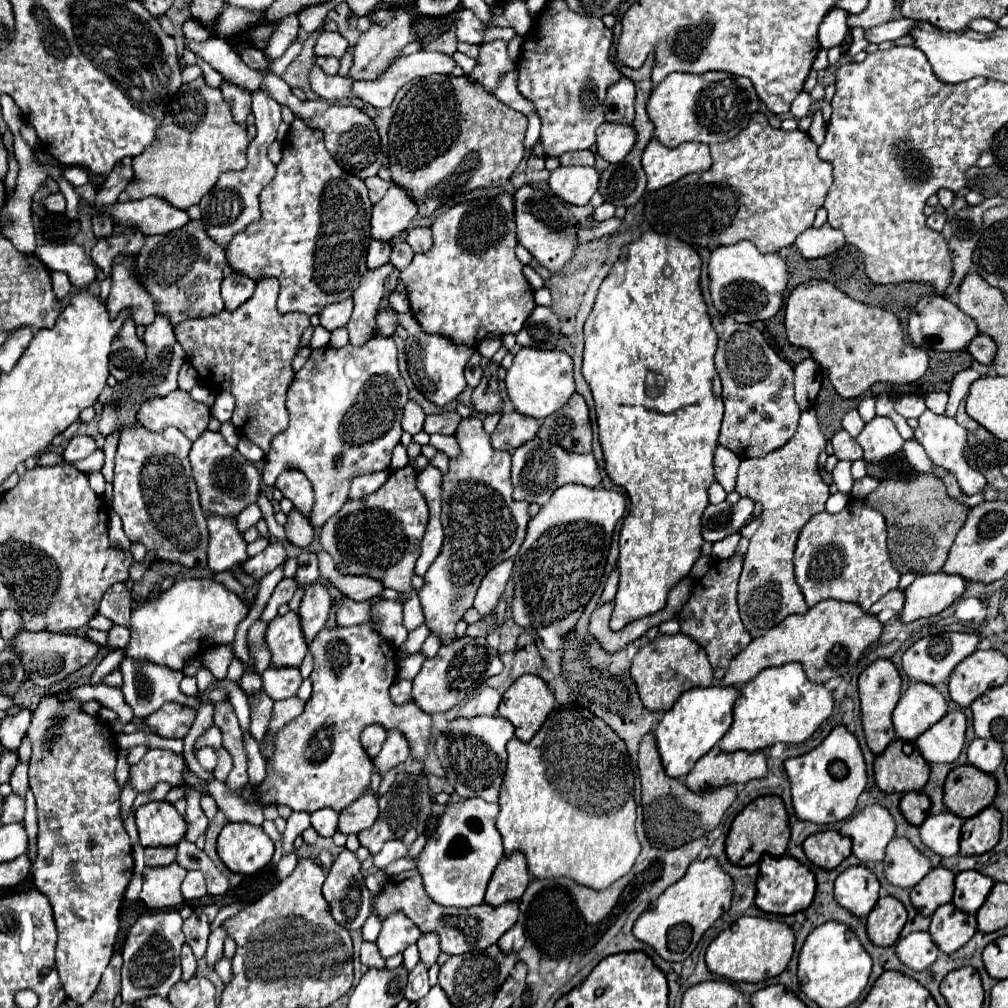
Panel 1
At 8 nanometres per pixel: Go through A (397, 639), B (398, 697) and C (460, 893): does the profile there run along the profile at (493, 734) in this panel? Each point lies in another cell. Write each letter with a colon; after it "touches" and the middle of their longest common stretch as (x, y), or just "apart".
A: apart
B: apart
C: touches (478, 797)

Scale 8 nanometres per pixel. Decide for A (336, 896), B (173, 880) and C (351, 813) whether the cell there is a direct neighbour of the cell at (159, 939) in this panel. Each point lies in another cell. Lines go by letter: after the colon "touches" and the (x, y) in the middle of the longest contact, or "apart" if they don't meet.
A: apart
B: touches (163, 908)
C: apart

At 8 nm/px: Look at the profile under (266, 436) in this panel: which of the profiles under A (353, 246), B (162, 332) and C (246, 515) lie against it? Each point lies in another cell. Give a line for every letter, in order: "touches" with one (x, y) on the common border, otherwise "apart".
A: touches (278, 295)
B: touches (178, 343)
C: apart

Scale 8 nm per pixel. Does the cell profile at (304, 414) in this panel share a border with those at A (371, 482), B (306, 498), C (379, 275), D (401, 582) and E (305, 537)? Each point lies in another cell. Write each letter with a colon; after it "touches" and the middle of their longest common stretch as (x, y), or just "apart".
A: touches (360, 475)
B: touches (307, 479)
C: touches (365, 342)
D: touches (334, 513)
E: touches (310, 523)

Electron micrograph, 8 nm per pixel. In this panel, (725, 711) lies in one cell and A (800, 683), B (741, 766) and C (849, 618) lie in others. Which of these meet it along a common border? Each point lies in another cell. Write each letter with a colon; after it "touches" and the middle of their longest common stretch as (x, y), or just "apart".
A: touches (732, 716)
B: touches (698, 759)
C: touches (729, 685)

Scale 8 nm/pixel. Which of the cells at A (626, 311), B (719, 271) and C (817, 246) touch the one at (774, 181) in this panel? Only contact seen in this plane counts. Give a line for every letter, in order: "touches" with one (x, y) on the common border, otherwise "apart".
A: touches (673, 235)
B: touches (746, 240)
C: touches (801, 233)

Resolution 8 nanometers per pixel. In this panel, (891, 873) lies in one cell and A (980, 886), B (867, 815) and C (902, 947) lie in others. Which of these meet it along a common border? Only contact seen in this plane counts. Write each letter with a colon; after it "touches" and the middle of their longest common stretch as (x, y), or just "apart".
A: apart
B: touches (885, 848)
C: apart

